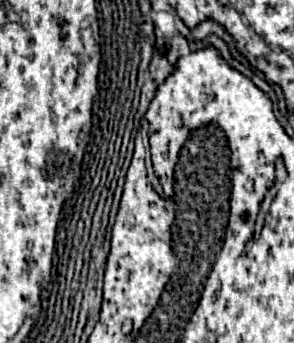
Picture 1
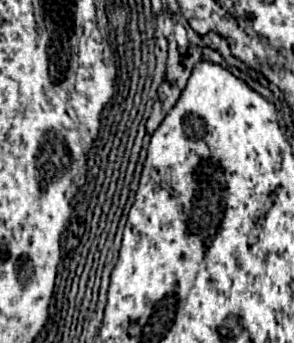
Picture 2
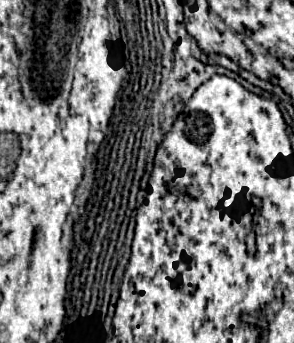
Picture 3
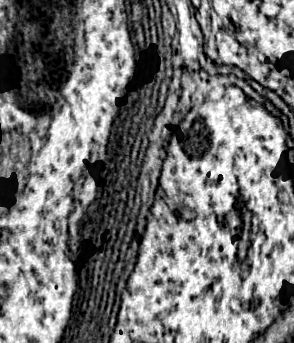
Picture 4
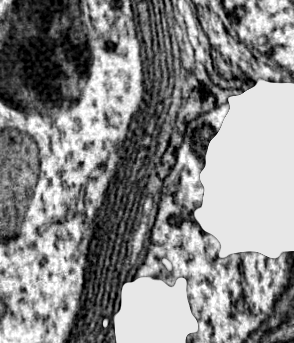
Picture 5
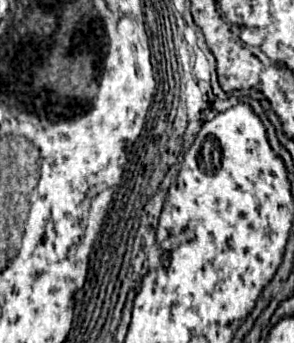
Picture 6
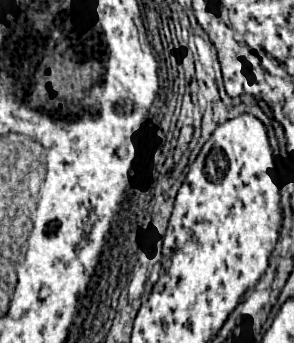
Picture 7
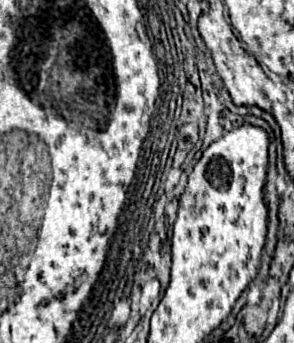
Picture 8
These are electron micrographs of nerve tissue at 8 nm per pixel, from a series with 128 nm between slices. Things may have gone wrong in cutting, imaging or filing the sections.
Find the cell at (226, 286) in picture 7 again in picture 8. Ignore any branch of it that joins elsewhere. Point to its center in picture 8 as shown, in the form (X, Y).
(224, 219)

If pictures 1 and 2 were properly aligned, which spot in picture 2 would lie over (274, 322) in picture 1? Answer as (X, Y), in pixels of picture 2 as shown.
(276, 324)

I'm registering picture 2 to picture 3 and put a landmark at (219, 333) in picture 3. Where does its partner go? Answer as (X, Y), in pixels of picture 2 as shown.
(224, 331)

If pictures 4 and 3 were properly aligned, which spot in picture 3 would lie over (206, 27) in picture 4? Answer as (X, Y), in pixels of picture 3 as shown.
(205, 32)

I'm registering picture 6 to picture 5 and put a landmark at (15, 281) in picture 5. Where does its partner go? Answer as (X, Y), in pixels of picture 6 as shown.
(9, 284)

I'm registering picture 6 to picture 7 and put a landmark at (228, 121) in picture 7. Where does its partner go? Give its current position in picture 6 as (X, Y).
(225, 120)

